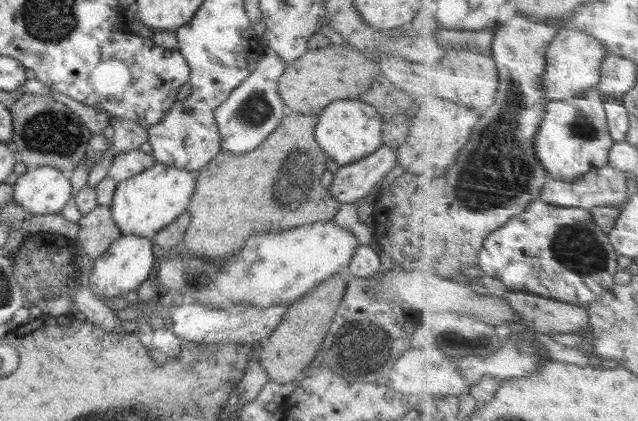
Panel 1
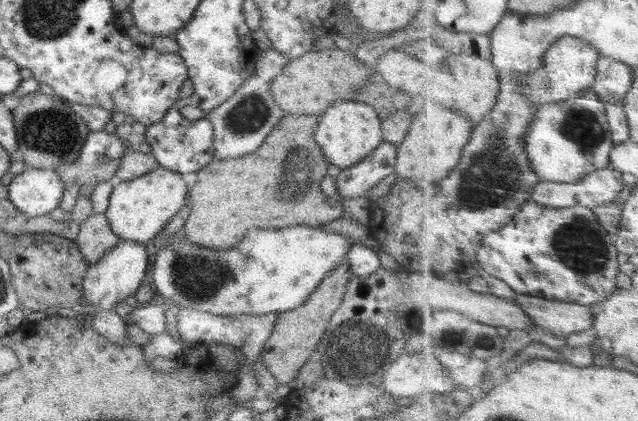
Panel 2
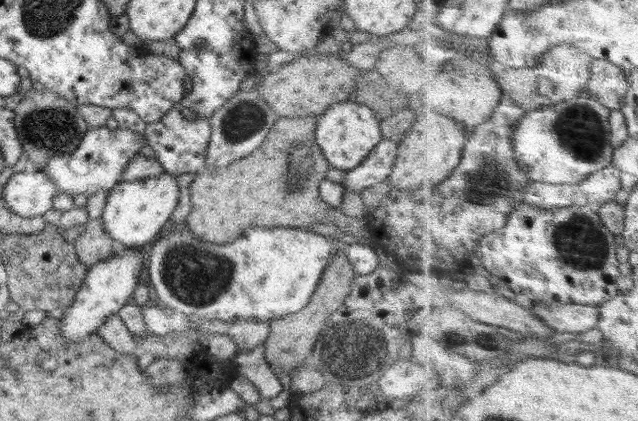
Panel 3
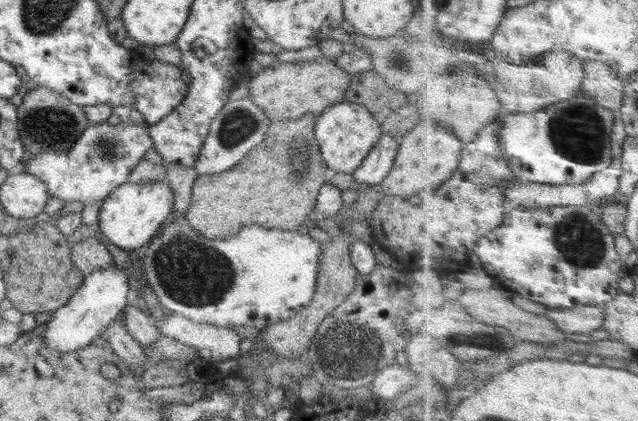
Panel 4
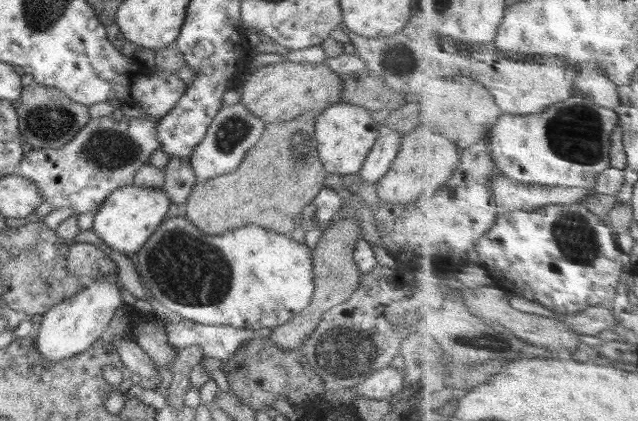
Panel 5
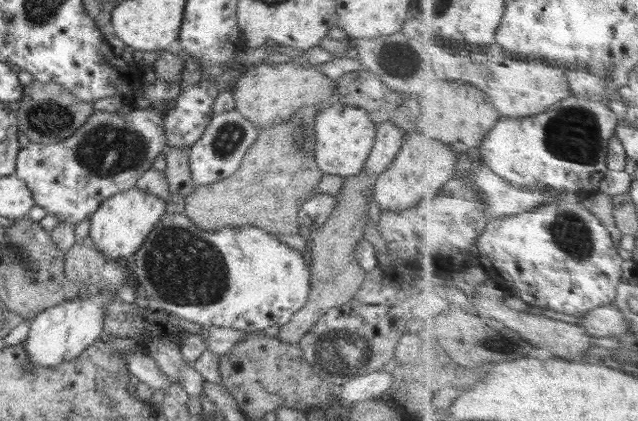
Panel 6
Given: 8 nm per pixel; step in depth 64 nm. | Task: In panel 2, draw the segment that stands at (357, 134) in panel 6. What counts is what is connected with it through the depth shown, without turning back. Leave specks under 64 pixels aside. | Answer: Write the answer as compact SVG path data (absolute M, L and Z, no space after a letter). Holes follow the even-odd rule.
M337 101L318 117L315 141L323 150L327 163L340 169L360 163L383 141L381 120L371 105L357 101Z

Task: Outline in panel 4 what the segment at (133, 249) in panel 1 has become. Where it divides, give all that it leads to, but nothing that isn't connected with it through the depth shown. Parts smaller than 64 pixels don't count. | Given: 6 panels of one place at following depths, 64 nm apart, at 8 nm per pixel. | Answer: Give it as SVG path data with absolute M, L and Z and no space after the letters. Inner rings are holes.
M115 262L112 266L93 270L84 277L80 288L68 299L68 302L54 311L45 324L45 343L50 350L72 352L88 346L95 338L103 335L107 326L119 318L128 304L128 295L133 290L128 284L126 271Z

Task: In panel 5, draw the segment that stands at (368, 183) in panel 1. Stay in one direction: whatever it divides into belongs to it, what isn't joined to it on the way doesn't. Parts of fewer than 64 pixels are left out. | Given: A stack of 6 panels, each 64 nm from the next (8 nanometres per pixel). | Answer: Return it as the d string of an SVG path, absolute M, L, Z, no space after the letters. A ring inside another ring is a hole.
M379 125L376 142L355 178L373 184L383 178L384 174L390 170L396 154L399 153L401 137L388 125Z

